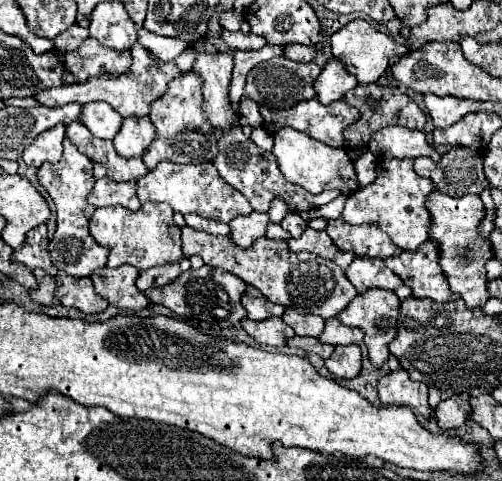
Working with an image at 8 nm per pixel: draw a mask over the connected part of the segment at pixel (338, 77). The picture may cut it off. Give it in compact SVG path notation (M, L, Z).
M332 58L324 66L322 74L316 78L314 90L316 90L318 102L332 104L332 102L344 98L344 94L350 92L352 88L356 88L356 84L358 84L358 80L344 70L342 62L336 60L336 58Z

